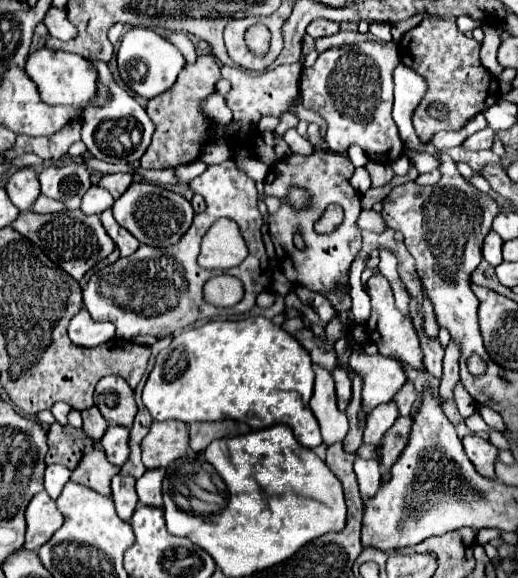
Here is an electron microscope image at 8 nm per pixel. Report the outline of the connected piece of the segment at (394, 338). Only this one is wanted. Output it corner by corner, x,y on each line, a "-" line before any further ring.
379,273
373,275
367,281
367,293
371,297
371,321
367,323
367,331
371,331
369,339
373,343
377,343
381,355
395,357
395,359
405,359
409,365
417,367
421,363
421,359
423,359
421,347
417,343
417,331
413,331
413,323
397,311
389,281
383,275
379,275

